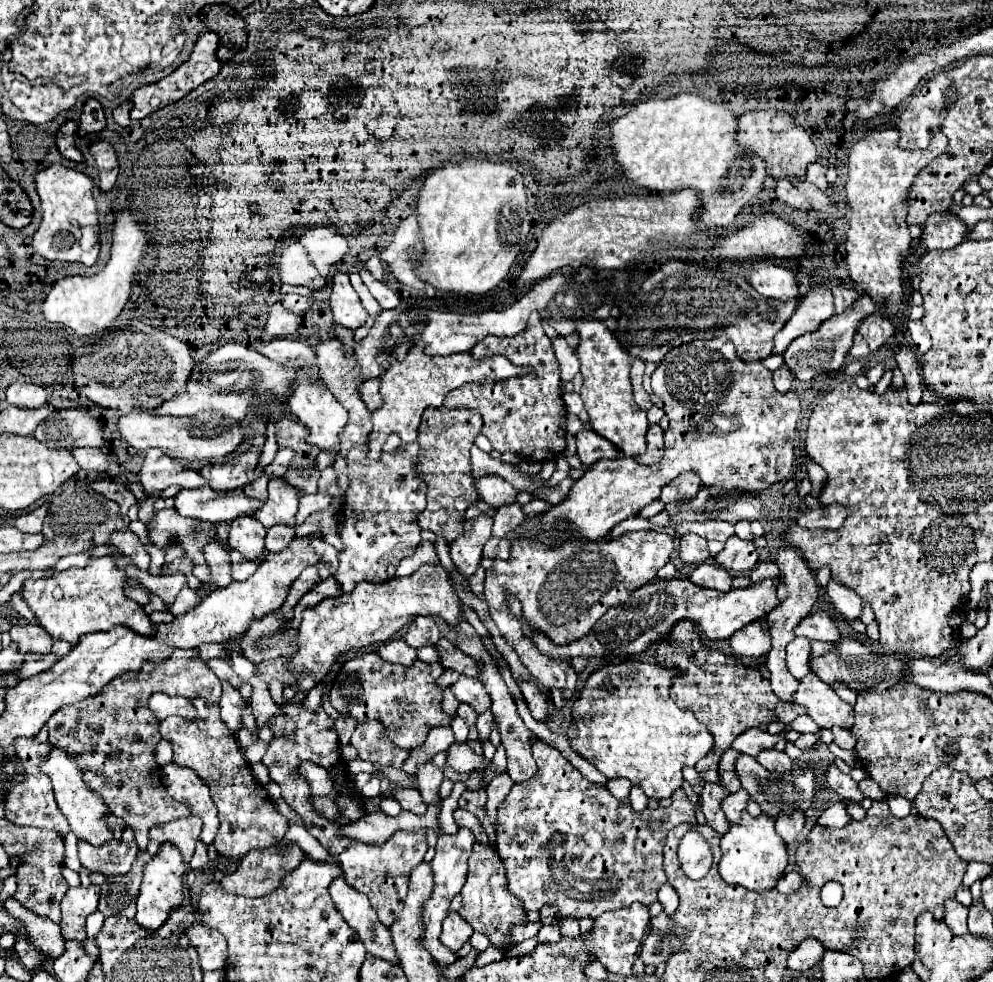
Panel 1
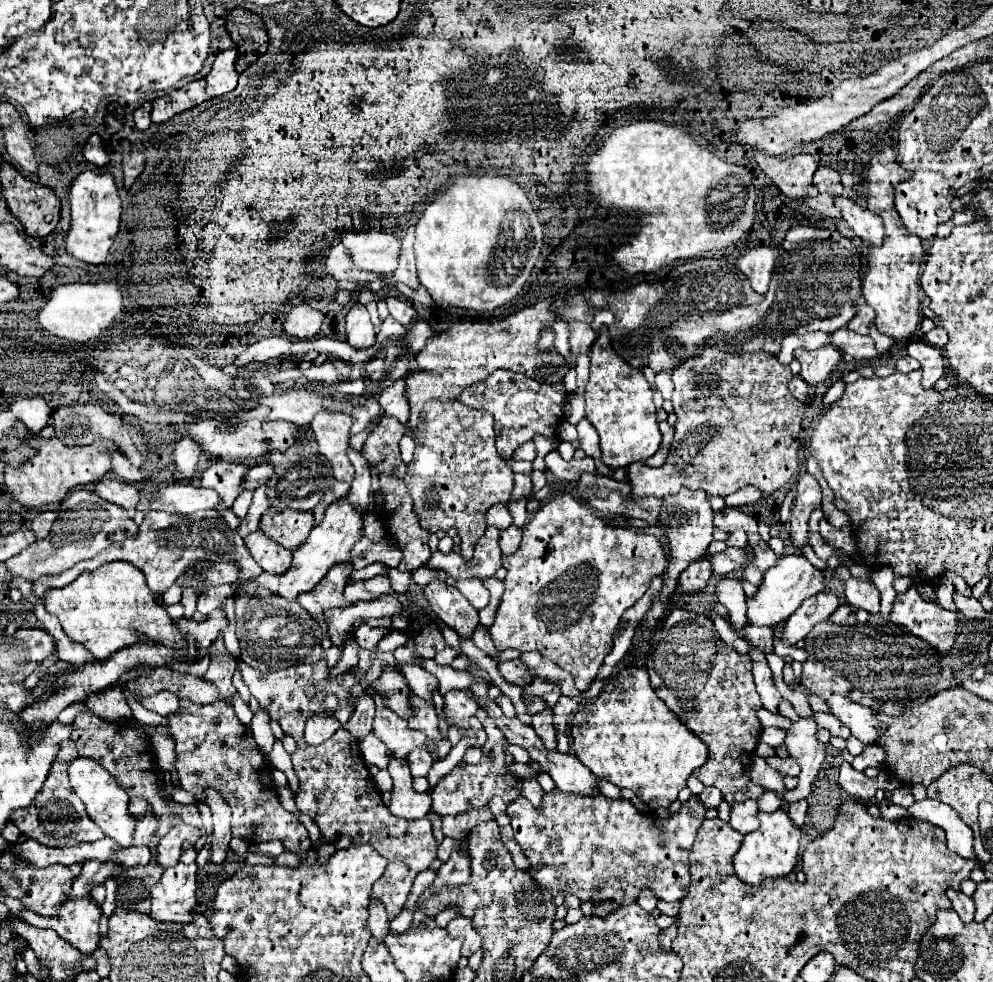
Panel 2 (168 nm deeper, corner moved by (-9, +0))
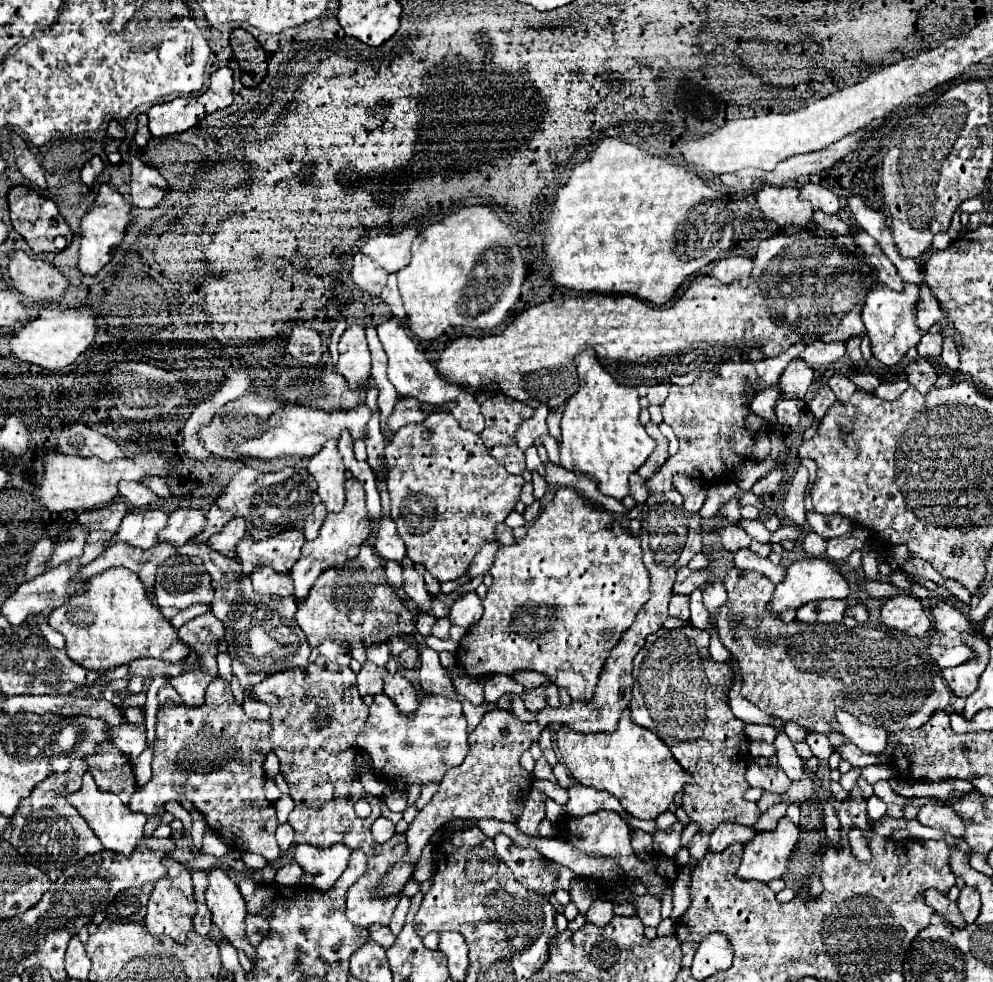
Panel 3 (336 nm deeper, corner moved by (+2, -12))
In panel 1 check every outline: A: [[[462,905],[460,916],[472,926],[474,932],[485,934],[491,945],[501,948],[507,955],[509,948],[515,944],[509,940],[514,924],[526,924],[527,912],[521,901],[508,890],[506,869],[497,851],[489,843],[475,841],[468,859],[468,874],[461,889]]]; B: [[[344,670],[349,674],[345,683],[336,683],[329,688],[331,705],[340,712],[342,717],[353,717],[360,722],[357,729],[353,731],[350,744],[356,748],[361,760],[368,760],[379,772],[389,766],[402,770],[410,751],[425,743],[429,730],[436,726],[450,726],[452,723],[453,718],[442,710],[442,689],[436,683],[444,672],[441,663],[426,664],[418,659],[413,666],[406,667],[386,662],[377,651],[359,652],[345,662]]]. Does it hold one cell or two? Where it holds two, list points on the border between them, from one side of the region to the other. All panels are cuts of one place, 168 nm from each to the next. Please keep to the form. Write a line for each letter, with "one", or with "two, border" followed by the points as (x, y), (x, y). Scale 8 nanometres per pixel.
A: one
B: two, border (360, 723), (372, 718), (379, 719), (384, 725), (386, 735), (402, 749), (409, 751)

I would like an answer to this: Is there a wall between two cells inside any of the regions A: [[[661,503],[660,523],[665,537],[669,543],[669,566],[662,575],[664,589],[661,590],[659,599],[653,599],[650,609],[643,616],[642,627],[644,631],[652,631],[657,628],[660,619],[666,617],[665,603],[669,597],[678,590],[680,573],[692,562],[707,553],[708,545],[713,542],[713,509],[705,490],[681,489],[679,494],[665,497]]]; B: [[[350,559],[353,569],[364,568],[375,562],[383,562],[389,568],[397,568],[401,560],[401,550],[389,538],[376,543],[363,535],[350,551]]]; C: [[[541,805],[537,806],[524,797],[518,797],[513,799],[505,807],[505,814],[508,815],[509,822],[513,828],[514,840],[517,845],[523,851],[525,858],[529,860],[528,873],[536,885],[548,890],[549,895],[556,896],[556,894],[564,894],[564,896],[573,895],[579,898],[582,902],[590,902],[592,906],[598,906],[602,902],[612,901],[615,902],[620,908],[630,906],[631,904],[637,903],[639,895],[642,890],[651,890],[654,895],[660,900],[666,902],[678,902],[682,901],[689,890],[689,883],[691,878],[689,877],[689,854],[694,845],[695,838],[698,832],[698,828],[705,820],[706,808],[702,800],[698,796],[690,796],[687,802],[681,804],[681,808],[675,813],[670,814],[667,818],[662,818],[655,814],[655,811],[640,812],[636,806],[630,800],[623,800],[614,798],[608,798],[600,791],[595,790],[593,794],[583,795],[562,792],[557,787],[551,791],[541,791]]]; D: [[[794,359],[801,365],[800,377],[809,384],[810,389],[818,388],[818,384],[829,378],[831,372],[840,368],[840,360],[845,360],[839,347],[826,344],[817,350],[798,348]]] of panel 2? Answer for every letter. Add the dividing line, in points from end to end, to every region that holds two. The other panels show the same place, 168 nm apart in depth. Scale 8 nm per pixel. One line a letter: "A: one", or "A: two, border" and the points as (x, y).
A: one
B: one
C: one
D: one

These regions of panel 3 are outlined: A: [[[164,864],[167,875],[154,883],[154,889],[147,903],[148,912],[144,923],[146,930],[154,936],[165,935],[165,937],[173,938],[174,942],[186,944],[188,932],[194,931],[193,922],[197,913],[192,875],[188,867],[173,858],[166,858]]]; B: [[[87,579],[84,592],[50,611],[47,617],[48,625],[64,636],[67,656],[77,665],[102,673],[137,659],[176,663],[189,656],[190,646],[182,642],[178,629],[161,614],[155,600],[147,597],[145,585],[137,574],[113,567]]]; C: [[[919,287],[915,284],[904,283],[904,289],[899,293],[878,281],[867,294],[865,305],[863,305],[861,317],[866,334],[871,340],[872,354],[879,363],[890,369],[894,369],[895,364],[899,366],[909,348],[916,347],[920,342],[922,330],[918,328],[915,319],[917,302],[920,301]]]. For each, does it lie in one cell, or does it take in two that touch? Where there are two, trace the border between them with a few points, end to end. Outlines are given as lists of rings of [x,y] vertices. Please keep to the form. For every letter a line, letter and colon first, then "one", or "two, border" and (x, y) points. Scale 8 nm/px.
A: one
B: one
C: one

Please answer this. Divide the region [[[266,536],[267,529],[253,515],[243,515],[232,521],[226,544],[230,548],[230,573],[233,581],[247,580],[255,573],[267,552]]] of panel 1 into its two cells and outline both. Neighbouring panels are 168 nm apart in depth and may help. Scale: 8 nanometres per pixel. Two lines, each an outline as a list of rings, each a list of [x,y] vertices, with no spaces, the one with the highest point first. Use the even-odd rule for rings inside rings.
[[[243,515],[235,518],[230,525],[227,545],[237,550],[246,560],[263,559],[266,554],[265,538],[267,529],[256,521],[253,515]]]
[[[232,549],[229,551],[229,557],[230,573],[233,581],[243,581],[250,578],[262,561],[262,559],[255,559],[255,561],[246,560],[237,550]]]

